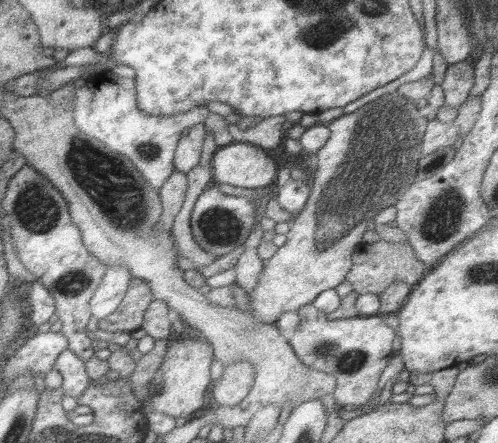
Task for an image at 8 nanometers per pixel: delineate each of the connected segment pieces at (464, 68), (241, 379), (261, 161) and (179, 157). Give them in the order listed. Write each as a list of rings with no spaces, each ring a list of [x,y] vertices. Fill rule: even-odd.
[[[473,60],[459,62],[447,68],[445,80],[441,84],[443,94],[445,94],[445,106],[449,108],[461,108],[461,104],[469,98],[469,92],[475,84],[475,68]]]
[[[239,362],[223,370],[223,376],[211,388],[211,404],[215,408],[233,408],[249,394],[253,386],[253,370]]]
[[[231,142],[213,154],[213,184],[229,184],[235,188],[251,188],[265,192],[277,180],[279,168],[263,152],[263,148]]]
[[[203,122],[191,126],[189,132],[179,138],[175,158],[173,158],[175,172],[187,174],[189,170],[193,170],[199,164],[201,150],[203,150],[203,138],[205,138],[205,124]]]

